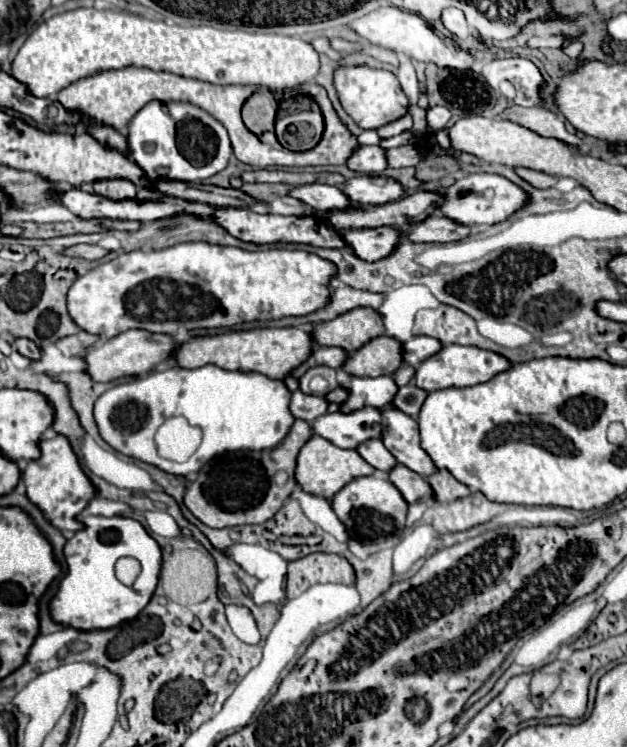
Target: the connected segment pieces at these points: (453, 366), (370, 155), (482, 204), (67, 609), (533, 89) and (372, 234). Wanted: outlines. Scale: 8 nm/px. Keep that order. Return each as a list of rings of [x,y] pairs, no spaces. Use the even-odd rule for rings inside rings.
[[[450,344],[444,346],[438,354],[434,354],[432,358],[428,358],[418,370],[416,370],[416,386],[424,388],[428,392],[432,390],[442,390],[442,388],[452,388],[452,386],[476,386],[482,382],[488,382],[490,378],[494,378],[496,374],[504,372],[510,368],[510,360],[490,352],[490,350],[482,350],[476,346],[458,346],[458,344]]]
[[[360,146],[348,160],[348,168],[364,174],[380,174],[388,168],[386,150],[382,146]]]
[[[486,172],[468,174],[464,178],[456,180],[450,188],[442,188],[438,192],[442,196],[446,196],[446,200],[438,208],[438,212],[448,216],[448,218],[454,218],[460,224],[468,224],[468,226],[504,222],[506,218],[510,218],[514,212],[518,212],[520,208],[524,208],[530,202],[528,192],[524,192],[520,186],[516,186],[510,180],[506,180],[504,176],[486,174]]]
[[[80,514],[78,520],[84,522],[86,528],[76,532],[64,546],[68,572],[58,586],[58,594],[50,602],[52,618],[76,630],[104,630],[136,618],[152,598],[158,584],[162,564],[158,542],[134,518]],[[122,556],[132,556],[142,564],[142,572],[132,588],[126,588],[122,582],[118,582],[114,574],[114,564]]]
[[[496,58],[482,66],[486,82],[504,94],[504,84],[512,86],[506,98],[518,106],[540,106],[538,90],[542,86],[542,74],[526,58]]]
[[[392,226],[366,228],[366,230],[346,230],[344,240],[362,260],[374,262],[390,256],[402,238],[402,230]]]

